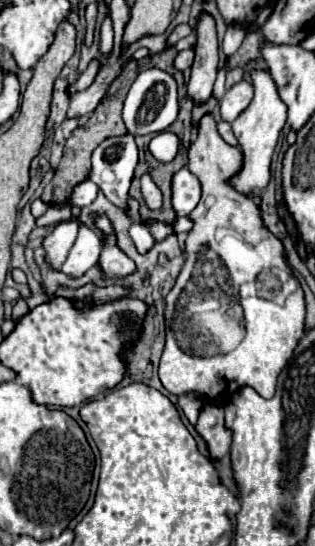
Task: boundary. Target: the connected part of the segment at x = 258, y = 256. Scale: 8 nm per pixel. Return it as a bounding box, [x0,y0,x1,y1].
[166,112,286,302]

